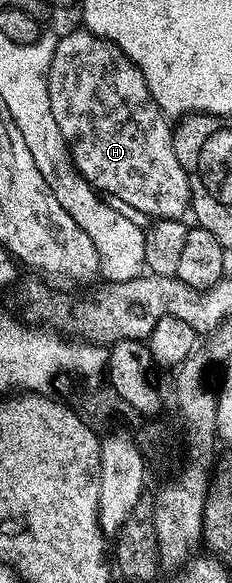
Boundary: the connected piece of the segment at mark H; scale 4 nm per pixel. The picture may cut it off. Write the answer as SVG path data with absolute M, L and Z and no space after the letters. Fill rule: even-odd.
M79 27L79 29L71 31L65 36L62 34L58 38L55 53L52 55L51 65L49 66L48 100L51 101L51 111L54 114L55 123L58 125L60 132L63 133L66 143L69 144L69 151L72 153L77 172L88 180L91 187L102 194L127 202L127 205L134 206L135 209L143 212L146 217L151 219L181 219L185 217L192 204L192 191L190 189L190 179L187 177L181 163L179 163L179 159L175 157L172 124L168 116L164 115L161 107L153 99L142 71L114 42L104 36L94 34L85 27Z

